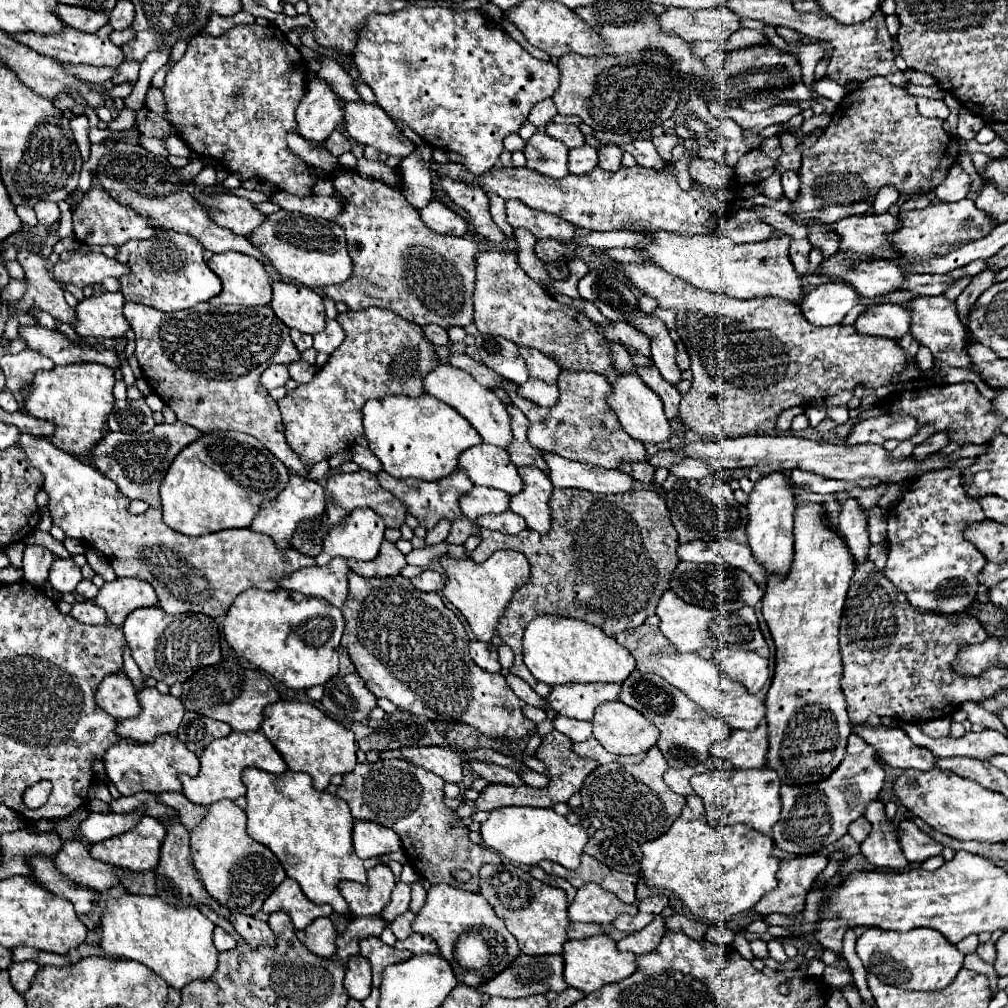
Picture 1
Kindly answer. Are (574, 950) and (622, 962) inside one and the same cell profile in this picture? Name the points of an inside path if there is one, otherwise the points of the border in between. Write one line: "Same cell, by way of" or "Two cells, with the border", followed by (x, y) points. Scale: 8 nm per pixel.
Same cell, by way of (585, 964)

